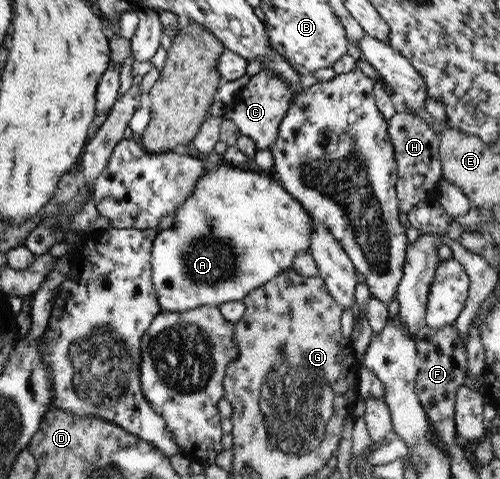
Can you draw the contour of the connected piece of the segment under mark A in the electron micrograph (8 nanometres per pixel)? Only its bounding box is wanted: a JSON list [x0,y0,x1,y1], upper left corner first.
[150,163,312,313]

